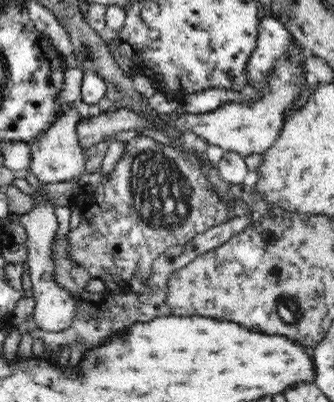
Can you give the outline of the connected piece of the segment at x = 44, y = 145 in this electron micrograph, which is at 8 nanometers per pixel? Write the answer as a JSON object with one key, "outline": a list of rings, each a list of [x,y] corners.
{"outline":[[[69,105],[47,131],[30,143],[31,163],[26,171],[30,170],[43,183],[59,183],[59,181],[71,181],[71,179],[82,182],[86,178],[84,170],[88,151],[81,149],[77,137],[76,127],[80,119],[77,108]]]}

